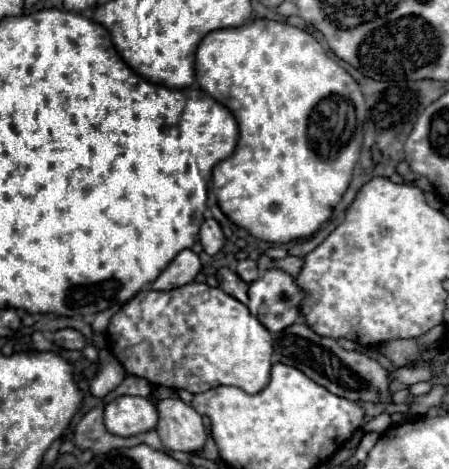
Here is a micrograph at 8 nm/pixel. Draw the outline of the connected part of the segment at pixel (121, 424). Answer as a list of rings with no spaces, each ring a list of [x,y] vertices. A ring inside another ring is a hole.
[[[121,395],[105,405],[103,411],[105,427],[113,435],[131,437],[155,429],[157,425],[157,409],[145,397]]]

